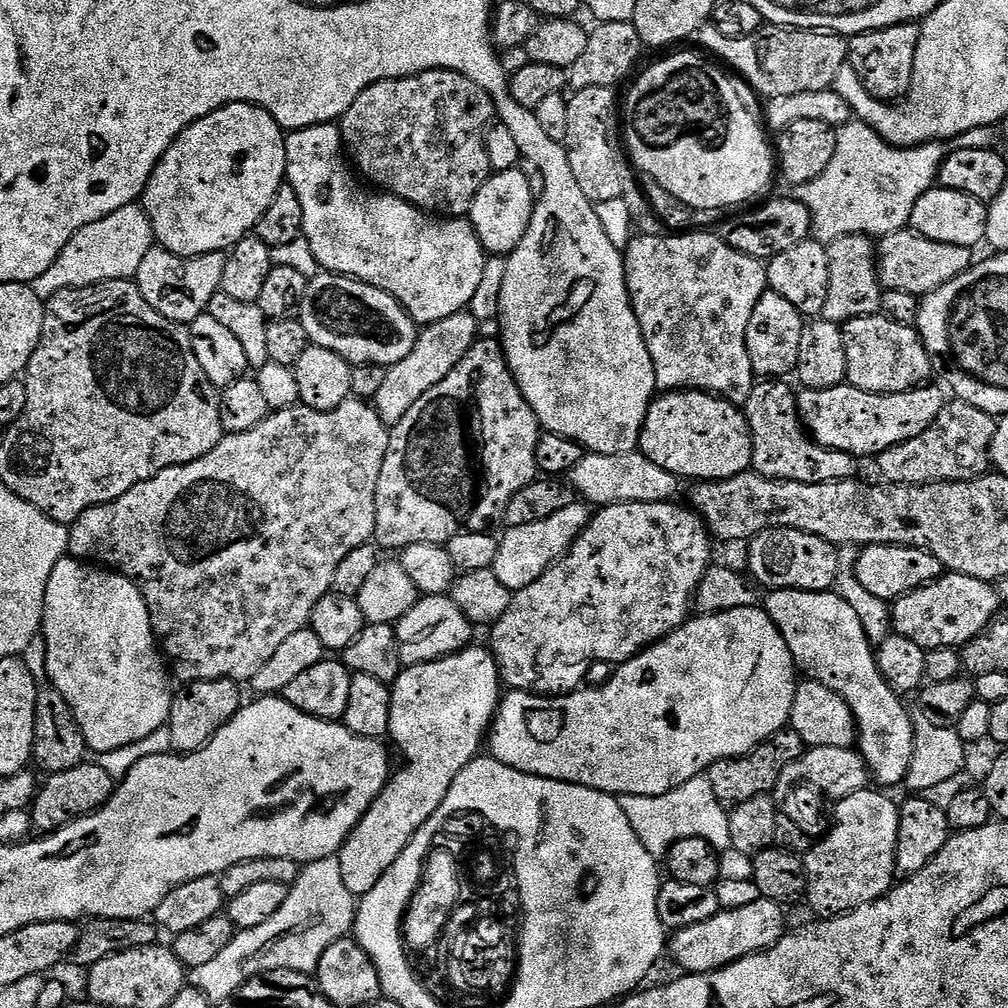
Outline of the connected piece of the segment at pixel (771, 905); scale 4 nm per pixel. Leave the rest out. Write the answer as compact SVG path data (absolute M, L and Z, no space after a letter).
M763 898L758 902L752 903L750 906L742 906L742 910L730 910L729 912L722 910L714 918L710 918L706 922L698 922L698 926L679 929L673 935L676 936L673 940L671 937L670 956L672 952L677 966L681 968L679 970L681 973L701 976L707 972L716 972L720 968L730 966L742 958L753 956L755 952L764 952L768 948L773 948L786 935L786 927L784 928L784 910L781 905Z

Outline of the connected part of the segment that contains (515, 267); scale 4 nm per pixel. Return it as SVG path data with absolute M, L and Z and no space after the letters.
M512 126L510 127L510 135L514 138L521 157L525 161L528 159L533 164L531 167L540 172L545 178L545 189L540 198L535 201L532 217L530 218L530 226L526 230L522 242L518 242L516 249L507 257L505 277L502 278L498 315L498 323L500 322L498 340L503 345L504 356L508 360L508 369L512 371L512 377L516 379L516 384L522 390L526 402L539 418L541 429L576 441L589 453L618 455L623 452L635 452L640 442L640 428L644 425L648 407L652 405L658 389L656 375L654 374L654 362L650 358L650 350L646 346L646 338L642 334L640 323L632 309L632 299L628 293L628 283L626 282L623 251L616 248L610 238L607 237L606 230L603 229L602 222L599 221L596 213L596 204L589 201L585 194L582 194L581 187L575 182L574 173L570 170L567 150L564 148L563 143L550 138L545 130L537 126L531 126L531 128Z

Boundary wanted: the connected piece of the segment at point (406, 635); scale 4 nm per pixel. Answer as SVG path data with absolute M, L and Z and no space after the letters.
M421 595L407 614L395 625L396 644L400 648L401 665L425 664L444 656L455 656L473 643L474 626L466 614L453 602L451 595Z

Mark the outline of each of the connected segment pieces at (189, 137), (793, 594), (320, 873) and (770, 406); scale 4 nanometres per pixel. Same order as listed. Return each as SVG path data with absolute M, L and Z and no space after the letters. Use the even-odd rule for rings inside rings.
M228 104L194 122L166 150L144 188L142 207L152 223L155 243L179 256L201 256L231 250L255 229L274 194L286 182L286 132L257 104Z
M778 588L767 593L763 597L762 607L774 626L786 640L786 646L792 655L792 661L797 669L807 679L816 680L822 686L834 690L834 694L841 696L850 706L852 716L856 719L856 731L858 733L858 751L864 759L864 765L868 767L871 779L876 780L885 789L892 788L895 784L903 785L907 778L907 772L911 768L911 756L915 750L914 730L912 729L912 717L909 709L904 709L904 704L899 695L880 676L876 665L874 645L864 633L862 622L856 612L857 605L840 596L835 596L835 591L827 592L803 592L793 588Z
M339 855L318 858L301 867L300 877L290 885L286 902L282 902L278 914L272 915L267 922L262 922L262 926L237 931L229 945L216 958L187 973L187 983L206 994L206 998L213 1005L219 1006L222 1001L233 999L239 993L240 987L261 972L294 970L301 974L315 973L322 954L326 954L326 950L330 950L334 942L345 939L353 931L357 907L357 897L353 896L346 886L346 878L342 878Z
M764 378L753 383L750 398L742 406L752 431L752 468L767 480L789 480L803 484L836 484L857 475L857 457L823 448L802 427L798 396L780 378Z

